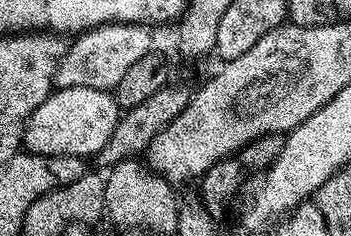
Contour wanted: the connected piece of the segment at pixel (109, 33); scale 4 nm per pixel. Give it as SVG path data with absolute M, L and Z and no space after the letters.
M105 23L99 27L94 27L90 31L83 31L77 36L75 43L71 42L67 46L64 57L56 65L54 74L55 88L64 89L100 89L110 91L124 78L124 72L135 63L140 61L155 46L154 39L150 36L151 28L140 23Z

